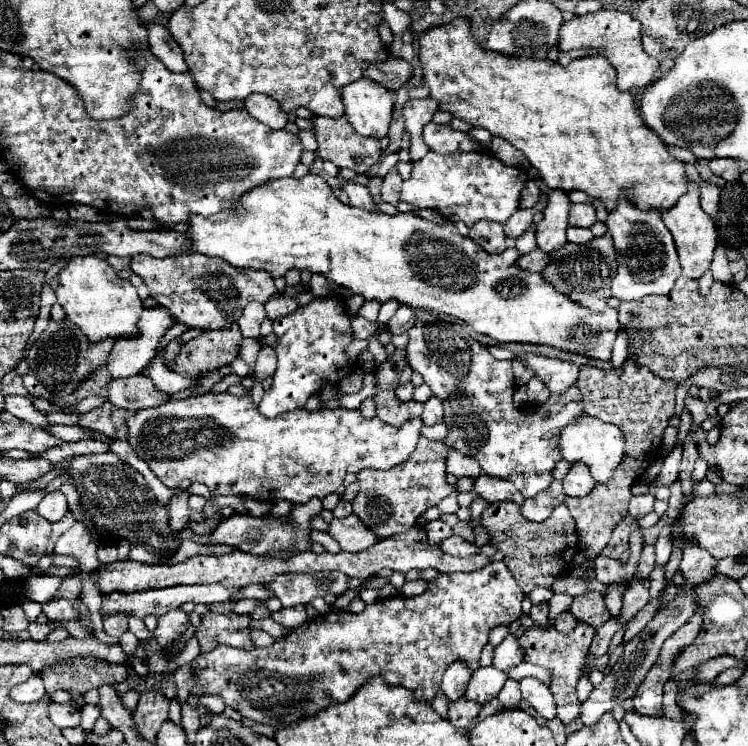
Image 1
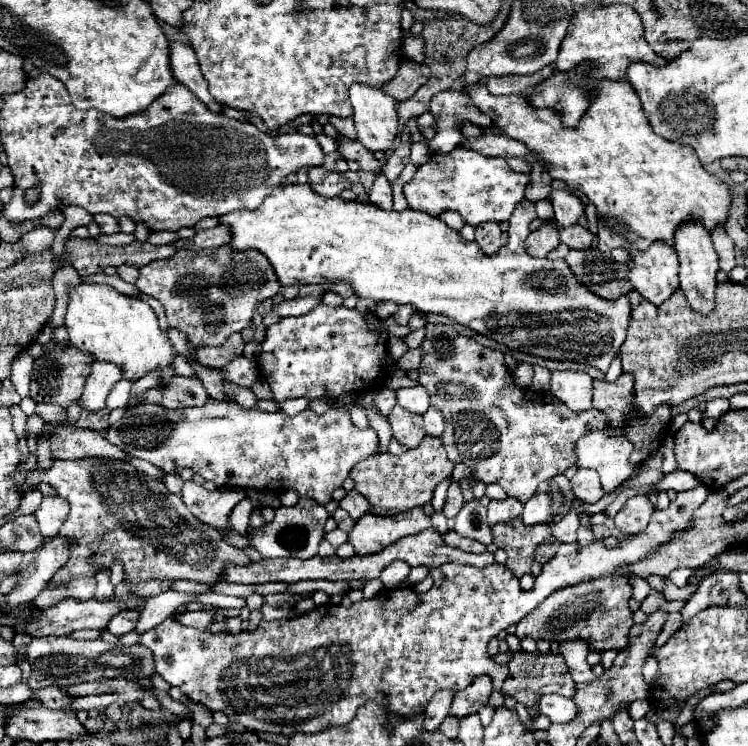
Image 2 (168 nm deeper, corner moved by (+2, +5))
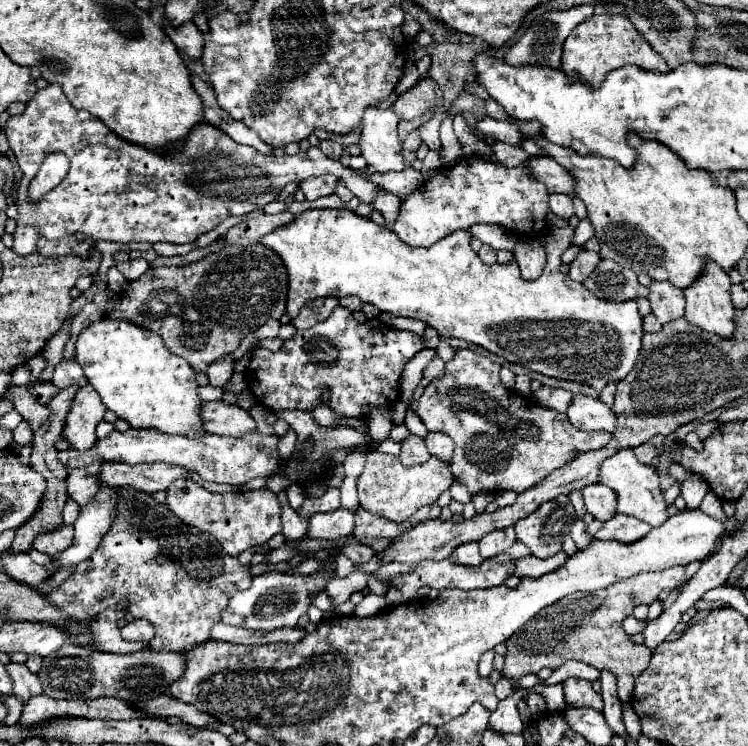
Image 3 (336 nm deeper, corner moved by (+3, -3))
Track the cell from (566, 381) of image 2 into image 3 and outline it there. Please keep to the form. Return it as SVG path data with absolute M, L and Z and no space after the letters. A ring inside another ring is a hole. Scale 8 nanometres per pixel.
M574 395L572 405L566 411L570 423L580 431L606 431L614 433L616 429L616 413L598 399L588 395Z

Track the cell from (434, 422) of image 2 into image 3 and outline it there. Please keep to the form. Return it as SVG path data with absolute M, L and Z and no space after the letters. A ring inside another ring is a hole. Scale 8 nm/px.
M428 433L426 447L428 447L430 455L438 457L442 463L446 463L446 465L452 463L454 445L452 445L452 439L450 437L444 437L444 433Z

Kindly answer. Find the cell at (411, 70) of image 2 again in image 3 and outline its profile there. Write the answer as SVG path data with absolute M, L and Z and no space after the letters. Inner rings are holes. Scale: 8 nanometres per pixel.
M426 77L424 81L408 89L404 95L400 95L392 105L392 111L396 111L400 119L410 121L410 119L422 117L428 111L444 113L446 109L442 107L442 91L430 77Z

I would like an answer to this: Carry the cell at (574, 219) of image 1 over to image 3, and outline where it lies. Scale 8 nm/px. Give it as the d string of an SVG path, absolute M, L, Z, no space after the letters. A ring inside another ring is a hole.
M550 195L550 211L562 219L570 219L574 215L572 199L568 195Z

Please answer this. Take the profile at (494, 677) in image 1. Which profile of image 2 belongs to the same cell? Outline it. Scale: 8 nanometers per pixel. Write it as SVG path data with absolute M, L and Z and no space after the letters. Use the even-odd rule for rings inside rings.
M479 675L473 679L471 685L467 685L465 689L455 693L453 705L451 705L451 715L455 717L465 717L469 713L477 713L479 707L483 707L493 691L493 681L487 675Z

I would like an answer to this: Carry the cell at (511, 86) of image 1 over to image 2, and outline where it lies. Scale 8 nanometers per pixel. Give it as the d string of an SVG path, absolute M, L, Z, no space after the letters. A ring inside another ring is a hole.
M581 63L575 69L569 69L569 73L555 71L553 75L543 77L539 83L531 85L531 91L541 91L551 85L577 85L577 87L583 87L587 93L593 93L593 95L589 95L591 105L575 129L567 129L561 123L559 111L533 107L529 95L521 95L521 93L519 95L501 95L501 97L491 95L485 79L479 83L467 85L465 91L471 97L473 105L481 113L489 115L493 119L495 127L499 127L505 135L521 141L541 161L541 165L553 179L561 179L567 187L579 189L589 197L589 201L597 207L597 217L599 217L599 231L597 231L599 251L609 253L617 247L627 249L629 243L635 243L639 249L647 249L657 239L663 239L669 245L673 245L675 227L681 225L681 221L687 221L691 217L699 217L709 231L717 223L725 223L729 203L731 203L729 185L721 183L715 175L705 171L701 167L701 163L697 161L697 155L691 149L687 149L687 145L673 143L673 141L653 133L653 129L641 109L639 97L627 81L613 81L607 77L595 79L587 71L591 71L591 69L585 67L585 63Z

